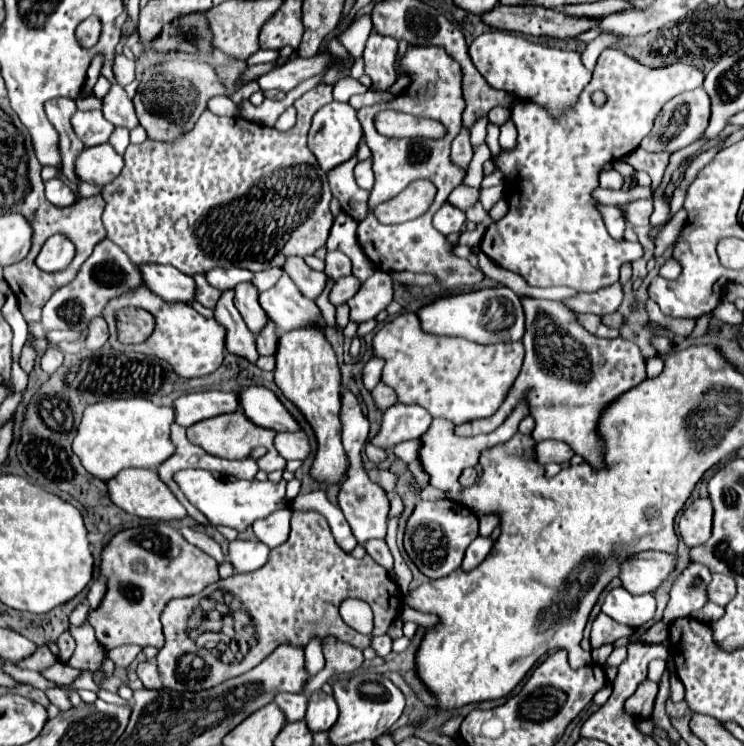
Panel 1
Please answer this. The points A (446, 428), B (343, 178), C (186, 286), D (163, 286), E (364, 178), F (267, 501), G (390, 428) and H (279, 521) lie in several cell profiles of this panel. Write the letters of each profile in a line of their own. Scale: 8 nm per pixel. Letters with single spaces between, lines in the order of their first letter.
A
B
C D
E
F
G
H

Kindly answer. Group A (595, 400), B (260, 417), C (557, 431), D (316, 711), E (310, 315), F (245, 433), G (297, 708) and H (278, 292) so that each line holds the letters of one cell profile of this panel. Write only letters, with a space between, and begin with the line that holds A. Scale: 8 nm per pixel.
A C
B
D
E H
F
G

